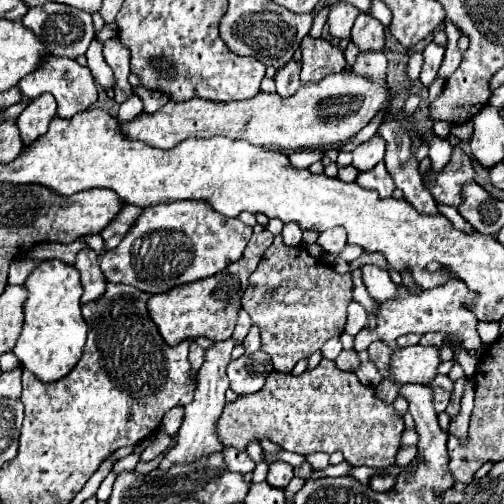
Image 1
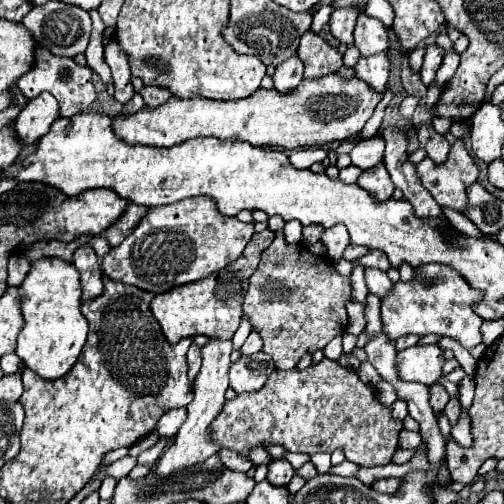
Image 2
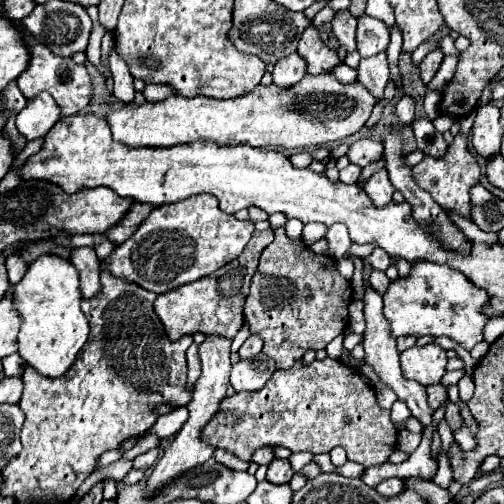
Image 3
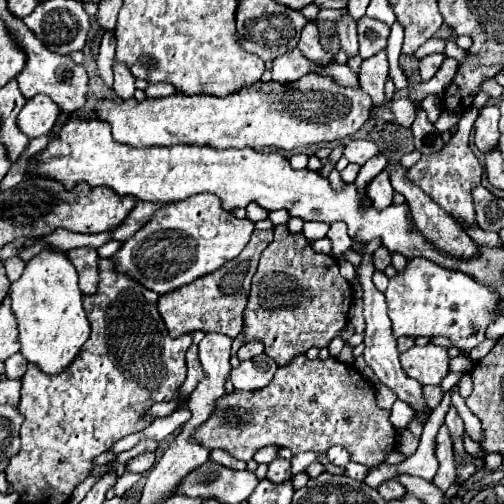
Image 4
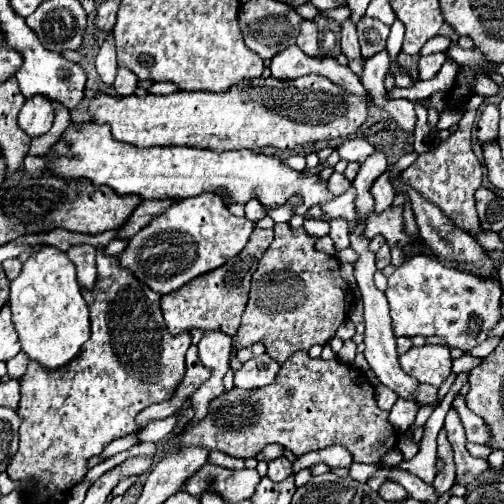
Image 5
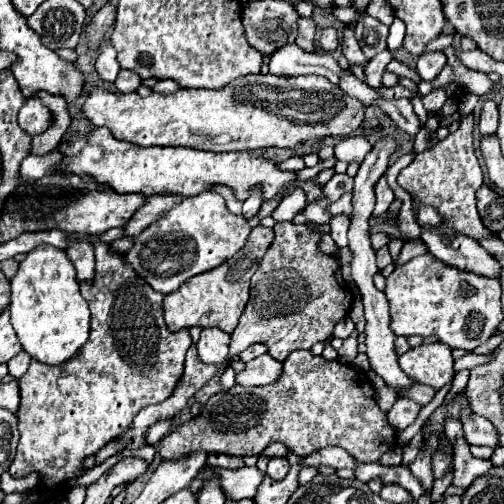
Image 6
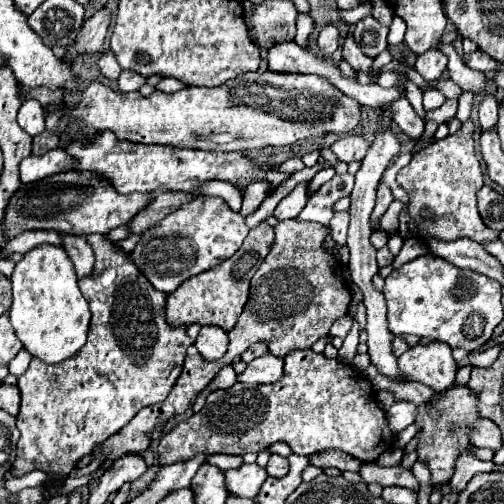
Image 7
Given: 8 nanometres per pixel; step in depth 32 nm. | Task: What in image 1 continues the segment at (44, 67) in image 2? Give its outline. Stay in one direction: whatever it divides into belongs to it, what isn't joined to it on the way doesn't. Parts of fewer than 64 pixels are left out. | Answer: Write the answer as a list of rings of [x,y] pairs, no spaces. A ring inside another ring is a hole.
[[[52,54],[44,56],[40,66],[34,72],[26,74],[24,80],[18,82],[18,88],[28,98],[36,98],[42,92],[50,92],[58,100],[58,116],[60,118],[70,118],[76,112],[88,110],[94,104],[94,100],[98,98],[98,92],[96,92],[94,80],[92,80],[92,72],[86,66],[80,66],[72,58],[58,58]]]

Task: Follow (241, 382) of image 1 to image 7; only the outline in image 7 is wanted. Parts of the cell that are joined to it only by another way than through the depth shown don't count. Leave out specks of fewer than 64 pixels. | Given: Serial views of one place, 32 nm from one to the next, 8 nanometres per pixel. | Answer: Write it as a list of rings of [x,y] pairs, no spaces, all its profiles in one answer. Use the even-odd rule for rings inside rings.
[[[266,352],[264,356],[252,360],[248,368],[242,374],[238,374],[238,380],[248,384],[272,384],[282,378],[282,372],[284,372],[282,366],[284,362],[278,356]]]

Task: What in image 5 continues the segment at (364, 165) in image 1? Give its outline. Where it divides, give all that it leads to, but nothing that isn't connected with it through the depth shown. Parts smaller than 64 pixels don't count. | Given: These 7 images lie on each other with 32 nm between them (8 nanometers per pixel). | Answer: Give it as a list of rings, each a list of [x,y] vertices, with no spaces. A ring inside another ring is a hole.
[[[348,138],[336,150],[342,160],[362,164],[374,152],[374,146],[366,138]]]

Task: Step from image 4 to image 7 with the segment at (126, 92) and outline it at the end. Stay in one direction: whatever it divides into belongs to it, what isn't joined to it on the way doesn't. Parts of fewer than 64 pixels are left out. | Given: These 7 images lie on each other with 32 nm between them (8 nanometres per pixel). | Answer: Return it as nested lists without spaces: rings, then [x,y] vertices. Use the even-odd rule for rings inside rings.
[[[124,70],[124,72],[120,74],[120,78],[118,78],[118,86],[120,86],[120,90],[124,90],[124,92],[140,90],[142,84],[146,84],[146,78],[140,76],[140,74],[136,74],[136,72]]]

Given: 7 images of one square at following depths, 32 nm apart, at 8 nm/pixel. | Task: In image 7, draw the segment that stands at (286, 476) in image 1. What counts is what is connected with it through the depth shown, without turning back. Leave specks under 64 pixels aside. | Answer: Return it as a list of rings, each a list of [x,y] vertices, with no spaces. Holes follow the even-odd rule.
[[[270,454],[270,462],[266,466],[266,472],[268,472],[268,476],[282,478],[288,472],[288,458],[284,458],[280,454]]]

